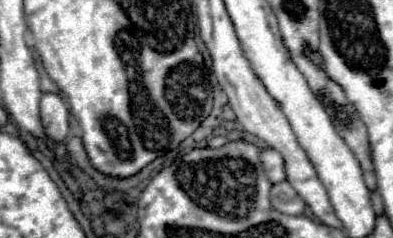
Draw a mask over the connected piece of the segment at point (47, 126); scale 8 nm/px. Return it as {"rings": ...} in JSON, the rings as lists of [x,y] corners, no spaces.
{"rings":[[[45,93],[41,97],[41,125],[47,139],[53,143],[63,143],[69,133],[69,111],[65,101],[55,93]]]}

